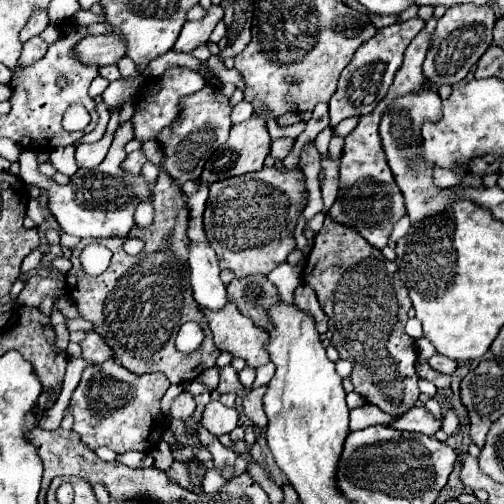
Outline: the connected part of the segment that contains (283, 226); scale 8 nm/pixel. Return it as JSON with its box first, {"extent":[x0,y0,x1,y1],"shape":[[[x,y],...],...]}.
{"extent":[204,168,308,278],"shape":[[[262,168],[258,172],[214,182],[210,186],[210,198],[206,204],[204,230],[208,242],[218,254],[220,268],[230,268],[238,278],[256,274],[268,276],[268,272],[272,272],[278,264],[286,262],[286,256],[296,248],[292,234],[298,222],[298,214],[306,206],[306,198],[308,192],[304,188],[304,174],[298,170],[280,172],[278,168]]]}

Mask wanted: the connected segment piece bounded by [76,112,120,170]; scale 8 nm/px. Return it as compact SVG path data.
M112 112L114 116L110 118L110 124L108 124L108 130L106 134L96 142L96 144L80 144L76 148L76 162L79 168L96 168L104 158L106 158L106 152L112 144L112 136L120 124L120 112Z

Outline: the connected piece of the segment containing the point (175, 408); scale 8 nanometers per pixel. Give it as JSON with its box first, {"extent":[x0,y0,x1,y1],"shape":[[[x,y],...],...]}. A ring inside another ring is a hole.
{"extent":[170,392,196,420],"shape":[[[182,392],[174,402],[172,402],[172,410],[170,410],[170,418],[180,418],[180,420],[188,420],[196,410],[196,402],[194,396],[190,392]]]}

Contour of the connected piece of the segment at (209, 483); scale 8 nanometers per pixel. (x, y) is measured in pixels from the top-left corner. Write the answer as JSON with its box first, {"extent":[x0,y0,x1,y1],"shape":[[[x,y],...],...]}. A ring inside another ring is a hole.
{"extent":[204,470,226,492],"shape":[[[216,470],[206,472],[206,476],[204,476],[204,492],[218,492],[224,484],[226,484],[226,480]]]}

